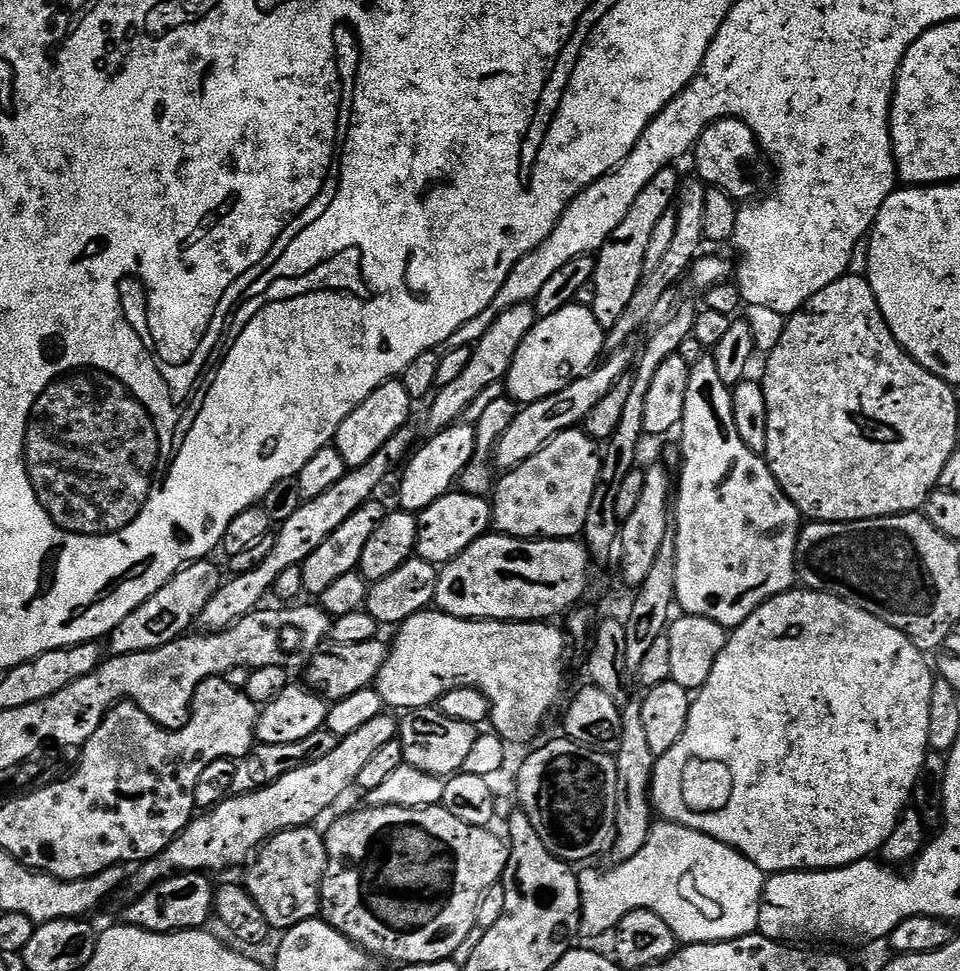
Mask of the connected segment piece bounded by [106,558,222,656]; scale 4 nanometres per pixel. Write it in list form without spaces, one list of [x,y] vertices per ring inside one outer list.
[[[205,558],[180,569],[174,578],[170,578],[170,582],[166,582],[166,586],[162,586],[162,590],[158,590],[158,594],[146,598],[146,602],[142,602],[138,610],[126,614],[126,618],[122,618],[122,622],[107,637],[106,644],[109,644],[107,647],[111,655],[125,656],[154,650],[185,635],[191,629],[188,627],[197,623],[202,610],[206,610],[206,602],[214,598],[222,583],[222,575],[220,576],[219,570],[212,562],[211,559]]]

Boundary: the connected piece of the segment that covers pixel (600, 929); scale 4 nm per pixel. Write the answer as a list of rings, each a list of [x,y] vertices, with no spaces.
[[[653,823],[648,831],[646,846],[615,866],[617,868],[610,869],[608,873],[579,873],[581,937],[611,933],[623,916],[643,908],[658,914],[658,918],[662,918],[684,944],[717,944],[721,938],[751,936],[758,929],[758,910],[766,873],[738,850],[698,830],[690,830],[681,824]]]

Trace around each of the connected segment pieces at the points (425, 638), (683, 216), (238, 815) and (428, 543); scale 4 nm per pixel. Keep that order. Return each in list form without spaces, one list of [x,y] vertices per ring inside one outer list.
[[[439,610],[419,612],[399,625],[397,632],[400,633],[396,641],[391,641],[388,657],[376,675],[374,687],[389,709],[399,710],[435,705],[440,696],[452,688],[473,688],[488,699],[490,724],[496,735],[509,745],[524,744],[539,734],[564,684],[564,651],[569,641],[565,633],[561,629],[560,633],[554,625],[552,622],[463,620]]]
[[[699,178],[685,179],[680,185],[680,190],[676,194],[676,202],[674,211],[678,218],[678,227],[674,233],[674,239],[671,242],[667,253],[662,257],[662,263],[654,269],[653,272],[647,273],[641,280],[638,290],[634,290],[634,298],[630,298],[630,306],[626,306],[622,318],[618,318],[618,322],[613,328],[607,329],[604,338],[605,353],[611,354],[617,352],[620,348],[625,347],[629,343],[628,339],[647,322],[656,316],[656,307],[658,302],[662,302],[669,295],[668,291],[675,286],[679,280],[683,281],[687,277],[692,263],[701,255],[702,249],[700,244],[705,243],[702,234],[702,217],[704,203],[706,202],[706,194],[708,188],[703,180]]]
[[[381,714],[366,722],[366,726],[354,730],[354,734],[337,739],[334,750],[302,770],[293,770],[278,782],[259,788],[245,796],[235,794],[214,808],[197,815],[176,836],[174,842],[153,860],[146,860],[129,875],[126,881],[129,897],[141,896],[162,880],[177,872],[220,872],[223,868],[243,865],[271,836],[285,832],[288,828],[302,828],[316,822],[316,819],[343,794],[355,785],[359,772],[366,762],[386,742],[397,739],[398,720],[395,715]]]
[[[453,490],[447,492],[438,502],[430,502],[416,518],[418,522],[418,542],[415,555],[437,566],[450,563],[466,546],[478,538],[489,535],[492,528],[492,502],[488,496],[475,496],[469,492]]]

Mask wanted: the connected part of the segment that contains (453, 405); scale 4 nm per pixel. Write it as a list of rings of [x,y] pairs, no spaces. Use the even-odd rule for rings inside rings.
[[[519,304],[512,306],[502,314],[498,314],[498,319],[490,325],[490,330],[482,334],[482,338],[472,348],[470,362],[462,369],[462,374],[450,382],[450,386],[439,389],[431,397],[428,408],[428,432],[435,434],[443,428],[450,427],[451,424],[457,423],[460,416],[483,392],[488,392],[496,383],[507,381],[508,371],[514,362],[514,354],[518,354],[518,346],[530,334],[530,330],[536,324],[538,315],[532,304]],[[432,404],[432,405],[431,405]]]

